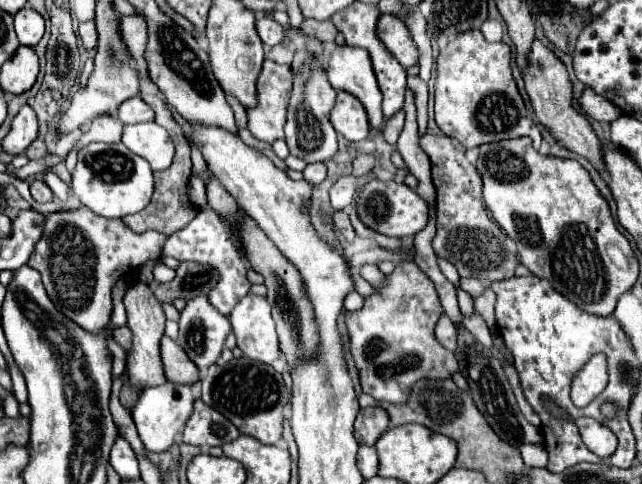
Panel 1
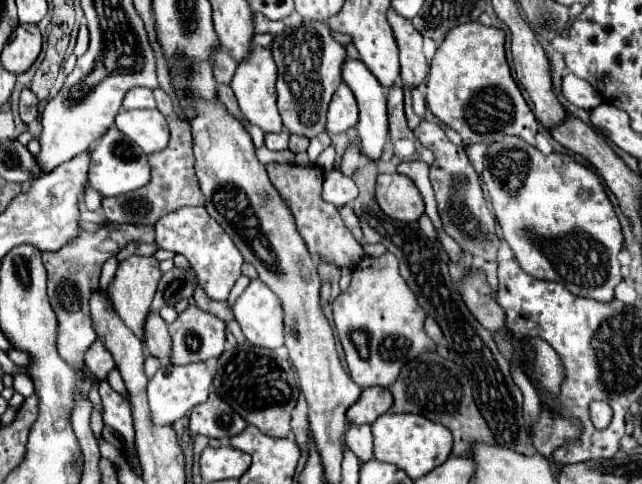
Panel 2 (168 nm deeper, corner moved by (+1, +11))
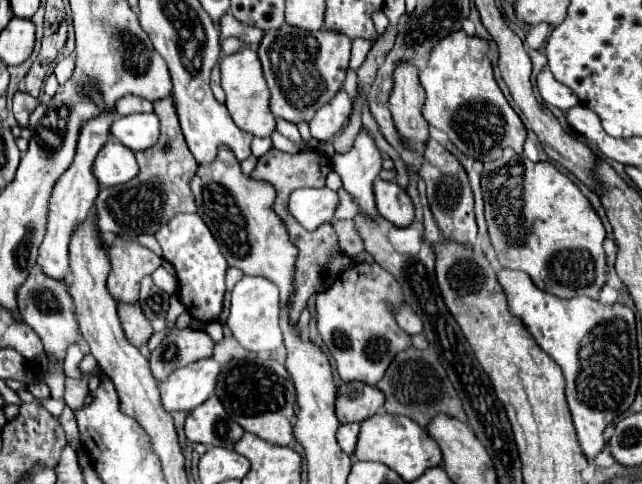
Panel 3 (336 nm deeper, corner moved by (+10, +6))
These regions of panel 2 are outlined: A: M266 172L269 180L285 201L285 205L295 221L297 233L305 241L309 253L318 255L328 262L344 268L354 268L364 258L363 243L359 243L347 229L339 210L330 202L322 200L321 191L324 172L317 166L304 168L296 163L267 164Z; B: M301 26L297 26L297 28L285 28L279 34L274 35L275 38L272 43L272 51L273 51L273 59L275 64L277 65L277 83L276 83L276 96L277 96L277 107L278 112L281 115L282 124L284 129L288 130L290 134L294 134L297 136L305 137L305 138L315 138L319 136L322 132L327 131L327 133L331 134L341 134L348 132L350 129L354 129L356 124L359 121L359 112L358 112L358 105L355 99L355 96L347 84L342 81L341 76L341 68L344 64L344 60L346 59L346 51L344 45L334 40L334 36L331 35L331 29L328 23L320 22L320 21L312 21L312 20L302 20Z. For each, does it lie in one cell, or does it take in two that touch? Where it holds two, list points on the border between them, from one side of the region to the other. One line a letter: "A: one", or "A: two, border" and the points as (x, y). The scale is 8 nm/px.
A: one
B: two, border (342, 81), (329, 100), (326, 111), (326, 129)

